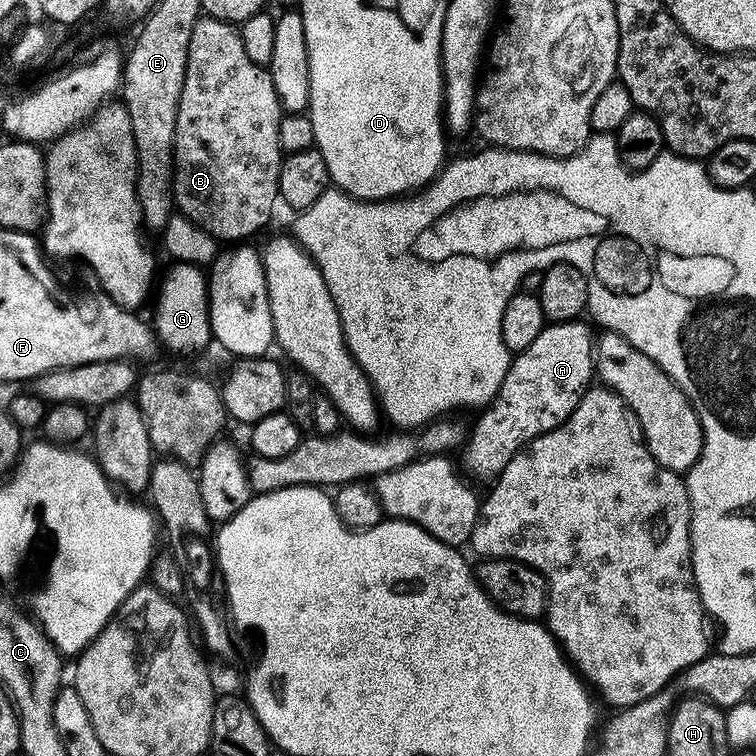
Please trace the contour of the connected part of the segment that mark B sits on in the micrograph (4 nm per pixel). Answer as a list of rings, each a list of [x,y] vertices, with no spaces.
[[[201,15],[194,26],[194,34],[190,34],[190,54],[174,134],[172,191],[179,215],[202,226],[202,230],[220,242],[244,242],[247,236],[262,231],[272,216],[272,207],[280,200],[278,174],[285,158],[279,142],[281,117],[280,99],[274,90],[272,75],[265,65],[250,62],[246,46],[242,46],[239,27]]]

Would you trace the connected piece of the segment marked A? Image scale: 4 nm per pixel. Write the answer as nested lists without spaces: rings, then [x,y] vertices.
[[[584,322],[545,323],[542,334],[538,334],[526,350],[513,355],[512,365],[506,370],[506,378],[502,378],[498,394],[479,413],[481,416],[473,430],[471,427],[462,448],[463,471],[473,481],[495,481],[521,448],[534,438],[562,426],[562,422],[574,414],[588,389],[593,387],[595,371],[594,332],[592,336]]]

